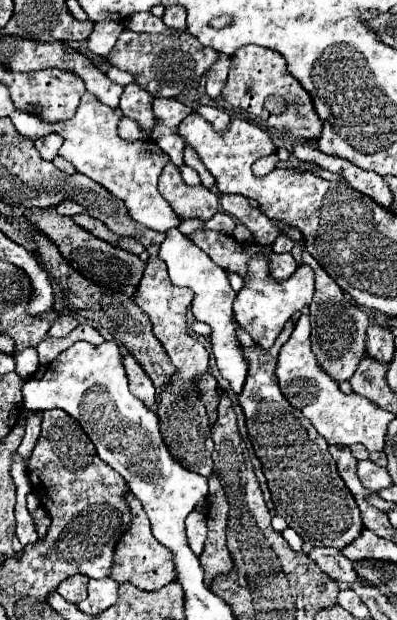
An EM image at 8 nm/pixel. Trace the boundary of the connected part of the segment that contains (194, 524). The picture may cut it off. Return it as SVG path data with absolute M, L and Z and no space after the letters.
M191 511L187 515L187 539L189 539L189 547L201 555L203 551L203 543L205 543L205 537L207 537L207 525L205 525L205 515L199 513L199 511Z

